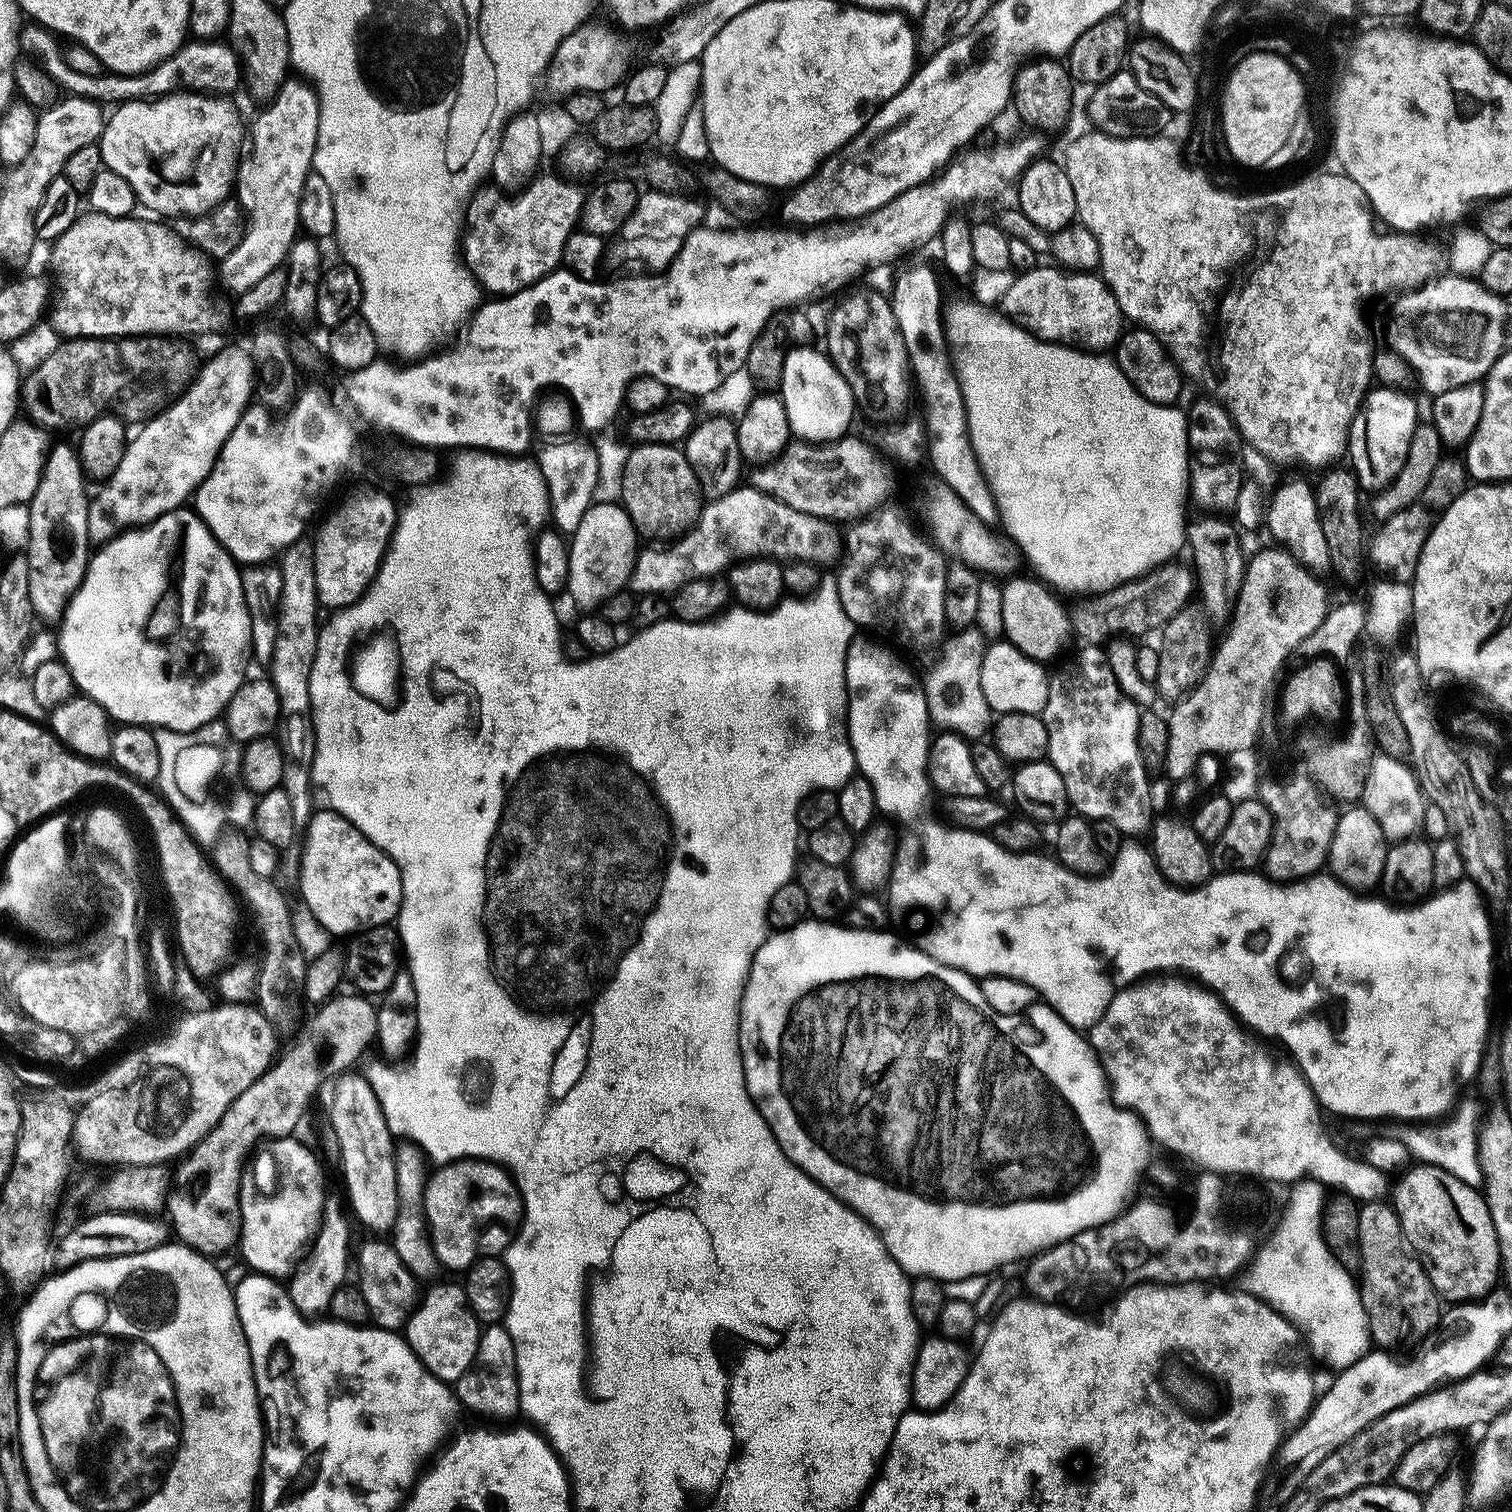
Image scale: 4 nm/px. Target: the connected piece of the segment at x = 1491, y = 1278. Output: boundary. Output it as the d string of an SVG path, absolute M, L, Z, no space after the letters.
M1431 1162L1413 1166L1395 1181L1390 1202L1437 1295L1452 1300L1448 1302L1475 1302L1487 1296L1495 1289L1502 1266L1487 1199Z

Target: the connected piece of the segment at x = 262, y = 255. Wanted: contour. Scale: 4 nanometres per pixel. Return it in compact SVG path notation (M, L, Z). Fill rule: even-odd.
M289 78L277 90L276 95L267 101L264 113L250 124L250 147L240 161L240 169L236 172L234 196L245 217L244 237L238 246L218 264L218 280L225 284L233 294L241 294L265 278L275 268L287 261L288 251L298 238L296 231L301 231L300 199L302 186L308 173L313 171L312 159L316 153L316 143L320 130L320 97L317 90L307 79Z

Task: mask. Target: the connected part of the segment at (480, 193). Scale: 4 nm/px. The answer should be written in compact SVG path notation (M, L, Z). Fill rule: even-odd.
M537 175L519 189L517 196L507 196L505 189L481 186L476 189L472 201L466 209L466 223L462 228L462 259L472 271L472 276L480 283L485 293L503 298L513 292L520 292L538 282L543 276L561 267L564 248L572 233L577 231L586 207L586 192L576 184L563 180L560 176Z

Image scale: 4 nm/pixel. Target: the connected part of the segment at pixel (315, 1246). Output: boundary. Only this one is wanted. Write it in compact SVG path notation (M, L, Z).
M329 1195L320 1214L320 1228L306 1255L297 1263L286 1287L290 1302L300 1313L309 1318L327 1313L334 1290L345 1287L348 1276L348 1247L352 1244L352 1228L348 1225L349 1213L343 1199Z

